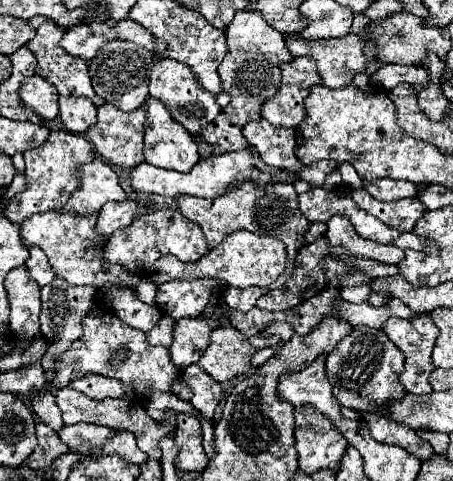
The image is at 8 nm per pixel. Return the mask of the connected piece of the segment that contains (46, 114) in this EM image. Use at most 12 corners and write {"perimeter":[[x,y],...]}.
{"perimeter":[[29,76],[21,100],[45,122],[59,112],[59,92],[43,78]]}

